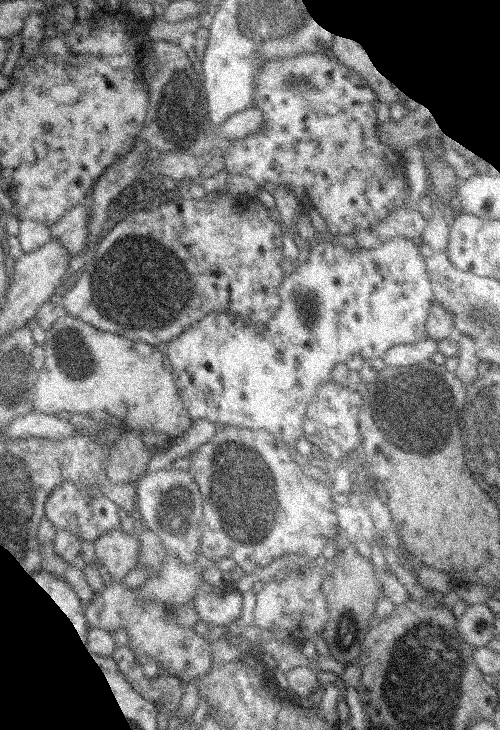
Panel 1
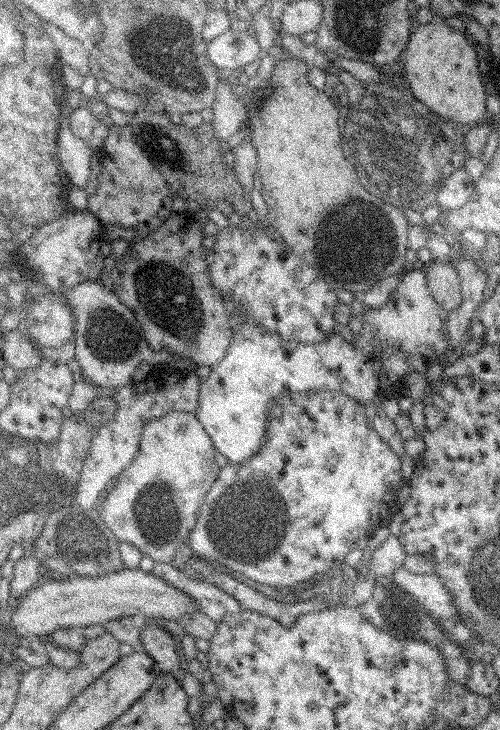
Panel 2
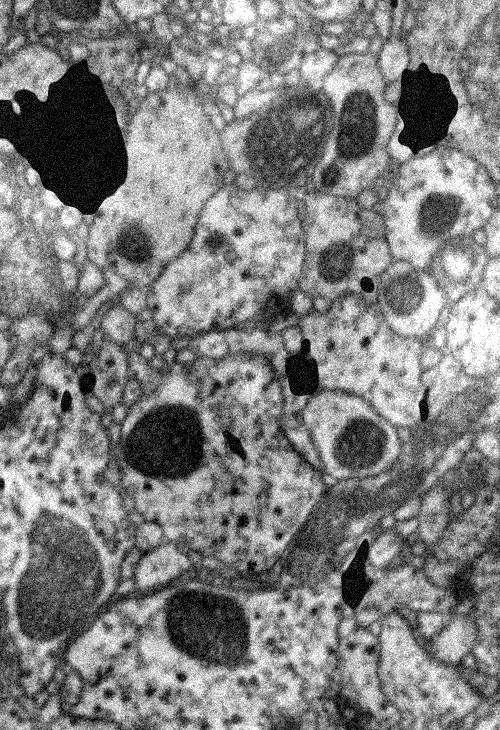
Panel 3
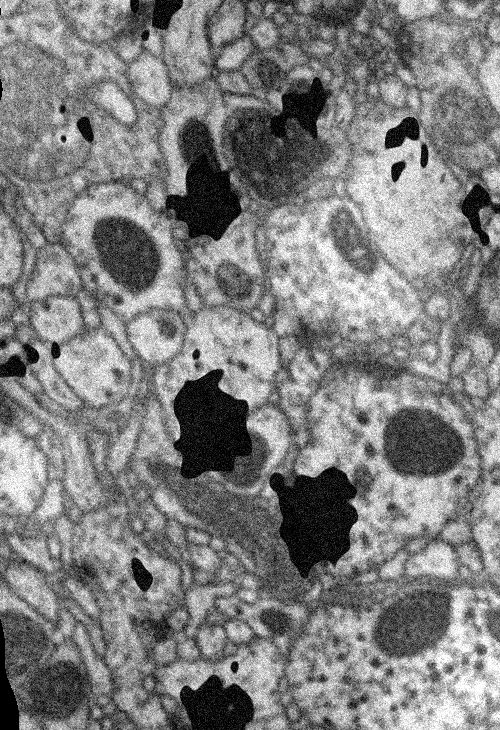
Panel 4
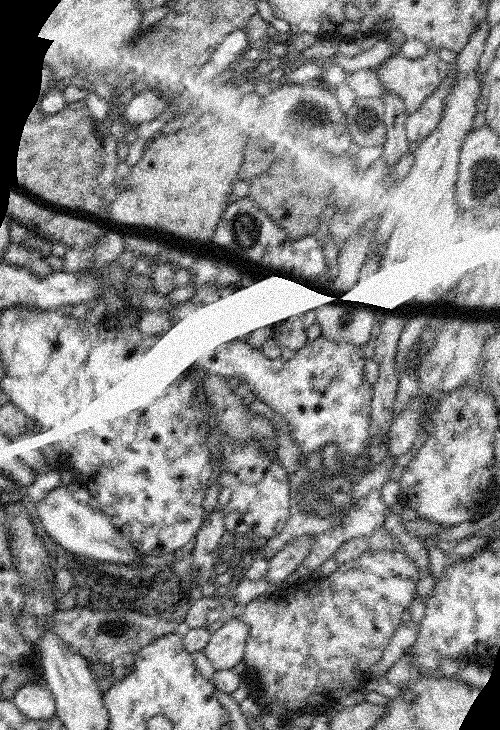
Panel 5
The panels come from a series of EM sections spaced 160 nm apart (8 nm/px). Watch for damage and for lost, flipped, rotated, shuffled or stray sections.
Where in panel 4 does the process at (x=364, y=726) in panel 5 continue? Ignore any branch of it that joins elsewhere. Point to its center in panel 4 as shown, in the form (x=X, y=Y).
(x=29, y=584)

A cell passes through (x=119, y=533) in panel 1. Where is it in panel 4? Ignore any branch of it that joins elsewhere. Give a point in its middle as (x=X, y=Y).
(x=56, y=320)

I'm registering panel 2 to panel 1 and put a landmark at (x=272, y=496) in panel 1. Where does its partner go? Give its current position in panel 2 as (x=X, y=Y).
(x=185, y=279)

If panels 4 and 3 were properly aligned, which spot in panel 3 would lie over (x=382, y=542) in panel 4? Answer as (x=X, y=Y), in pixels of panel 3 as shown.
(x=214, y=538)

